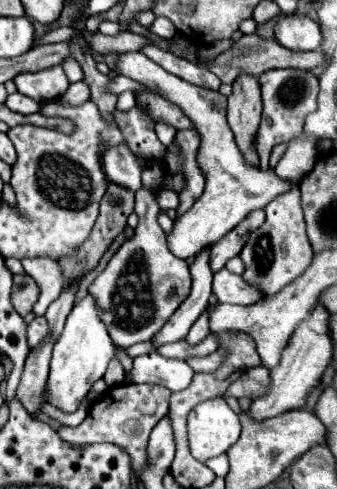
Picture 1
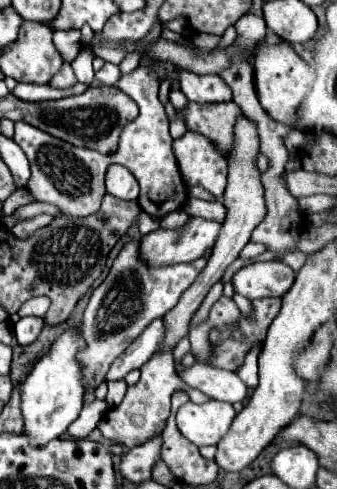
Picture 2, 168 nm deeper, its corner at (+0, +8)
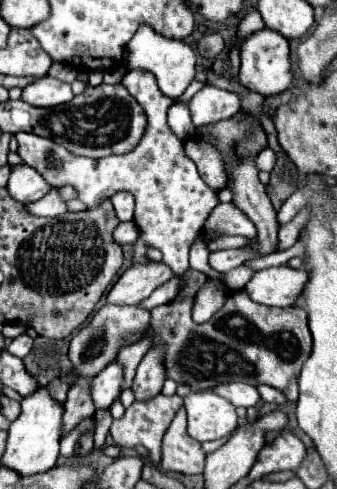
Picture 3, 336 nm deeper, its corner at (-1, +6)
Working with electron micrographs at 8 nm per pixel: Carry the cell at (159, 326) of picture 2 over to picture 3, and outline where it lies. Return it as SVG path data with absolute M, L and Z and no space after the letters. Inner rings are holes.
M112 362L90 382L90 398L94 402L94 408L102 410L112 406L112 402L120 394L120 384L122 384L122 368L116 362Z

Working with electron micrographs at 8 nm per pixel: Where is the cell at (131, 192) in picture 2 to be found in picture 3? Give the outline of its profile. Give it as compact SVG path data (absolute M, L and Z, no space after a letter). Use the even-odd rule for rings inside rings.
M120 192L120 194L114 194L110 200L116 208L116 216L118 216L120 222L132 220L132 216L134 216L134 196L130 196L126 192Z

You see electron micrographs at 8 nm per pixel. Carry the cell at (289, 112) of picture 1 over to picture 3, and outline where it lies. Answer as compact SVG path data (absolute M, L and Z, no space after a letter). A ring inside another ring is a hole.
M262 28L258 32L252 32L240 46L240 84L246 86L252 92L258 92L262 96L274 96L280 94L288 88L288 84L292 82L292 64L290 64L290 48L288 48L288 40L282 38L282 34L270 30L270 28Z

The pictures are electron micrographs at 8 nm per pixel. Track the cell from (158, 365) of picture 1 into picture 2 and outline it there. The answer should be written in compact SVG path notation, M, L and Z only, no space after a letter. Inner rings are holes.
M175 362L175 372L187 386L201 390L215 400L241 402L247 396L247 386L235 372L207 364L193 364L187 368L183 362Z

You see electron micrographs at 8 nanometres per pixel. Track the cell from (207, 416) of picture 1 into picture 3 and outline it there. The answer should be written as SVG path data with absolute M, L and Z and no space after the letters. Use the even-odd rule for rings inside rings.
M190 392L184 398L188 414L188 434L198 440L218 440L238 426L234 404L214 392Z

